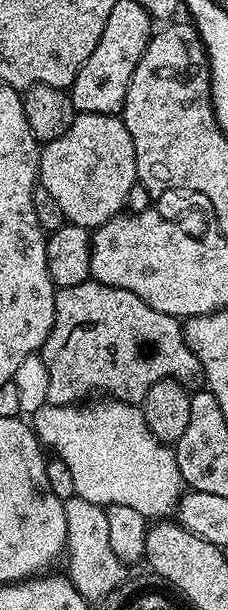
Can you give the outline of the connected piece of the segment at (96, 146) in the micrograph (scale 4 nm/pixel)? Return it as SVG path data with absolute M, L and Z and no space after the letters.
M81 113L61 139L46 142L39 150L38 184L61 205L66 220L94 231L124 212L129 191L137 183L135 148L122 116L114 113Z

